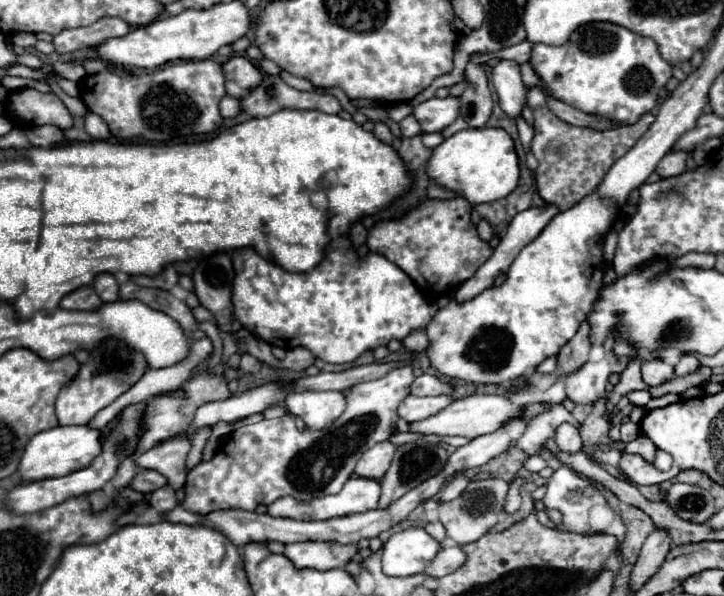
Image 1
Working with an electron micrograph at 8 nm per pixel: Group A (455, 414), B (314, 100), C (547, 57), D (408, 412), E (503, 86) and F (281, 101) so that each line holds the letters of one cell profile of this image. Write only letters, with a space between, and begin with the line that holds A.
A
B F
C
D
E

